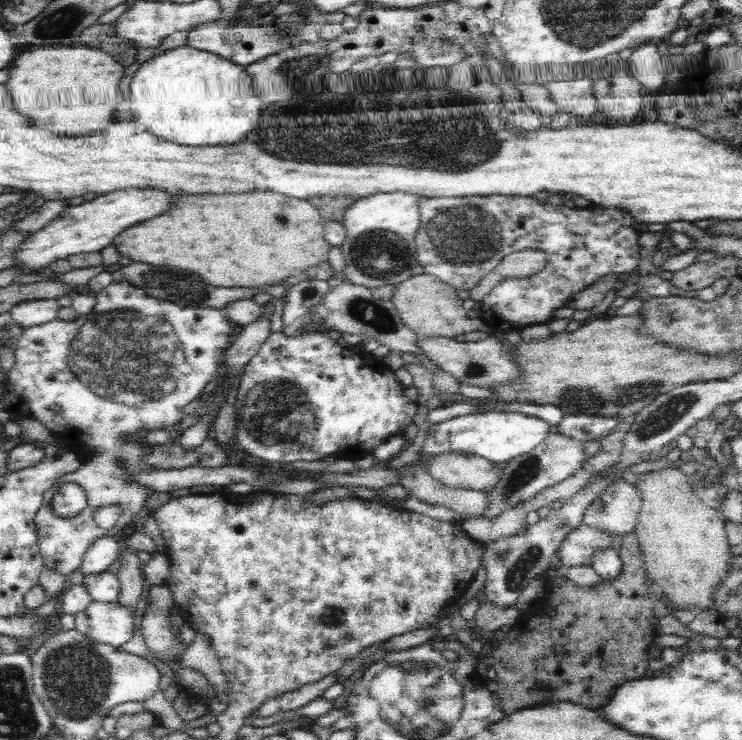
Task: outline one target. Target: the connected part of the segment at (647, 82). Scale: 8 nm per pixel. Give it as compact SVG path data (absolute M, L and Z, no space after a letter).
M651 43L642 44L633 49L628 59L630 77L640 83L650 97L666 84L664 70L660 65L661 57Z

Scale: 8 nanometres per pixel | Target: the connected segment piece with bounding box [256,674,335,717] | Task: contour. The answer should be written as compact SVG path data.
M330 674L322 680L316 680L302 685L296 690L286 691L284 694L280 694L275 698L268 700L257 709L258 715L263 717L272 716L278 712L286 712L290 710L296 710L302 706L306 706L318 697L321 697L326 688L329 688L333 684L335 674Z

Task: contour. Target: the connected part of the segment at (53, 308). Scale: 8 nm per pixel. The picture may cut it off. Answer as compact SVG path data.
M34 299L19 302L7 312L11 321L20 327L41 325L57 318L61 302L57 299Z

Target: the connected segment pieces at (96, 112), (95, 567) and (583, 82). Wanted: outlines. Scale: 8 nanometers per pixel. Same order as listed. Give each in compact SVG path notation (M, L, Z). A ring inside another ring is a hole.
M34 45L32 50L13 58L5 70L8 72L5 88L10 91L13 109L28 117L32 124L57 135L77 137L101 132L113 120L113 112L121 104L118 84L124 76L124 67L109 54L81 45L76 47L50 48L50 45Z
M113 537L95 538L82 554L80 570L85 575L106 572L114 560L120 559L121 552L121 544Z
M582 74L577 79L562 79L562 82L546 82L543 87L555 106L560 111L571 112L574 119L579 116L590 118L595 112L594 84L589 74Z

